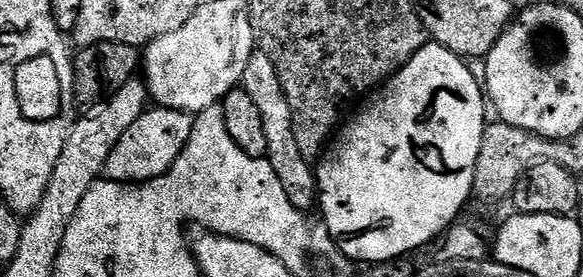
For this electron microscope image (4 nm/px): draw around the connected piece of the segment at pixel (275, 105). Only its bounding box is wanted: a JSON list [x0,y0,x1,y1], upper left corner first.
[242,51,318,213]

